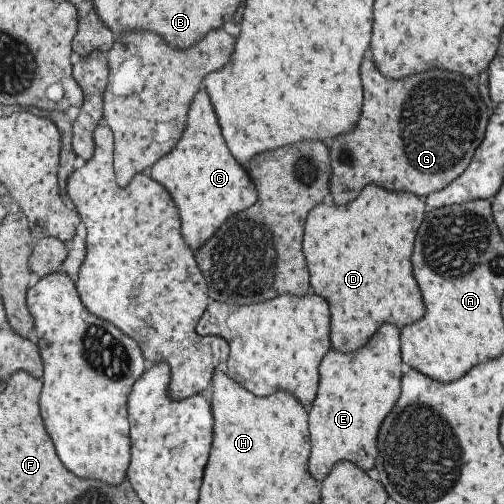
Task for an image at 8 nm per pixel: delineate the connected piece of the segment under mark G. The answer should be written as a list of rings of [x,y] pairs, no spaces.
[[[363,58],[359,70],[361,70],[361,84],[363,84],[361,116],[359,116],[359,120],[357,120],[357,124],[355,124],[355,128],[353,128],[351,132],[345,132],[345,134],[341,134],[341,136],[335,136],[333,142],[331,142],[331,178],[329,178],[329,192],[331,192],[331,196],[333,196],[333,202],[335,202],[335,204],[347,204],[347,202],[351,202],[353,198],[357,198],[357,194],[361,192],[361,188],[363,188],[367,182],[375,182],[377,186],[381,186],[381,188],[385,188],[385,190],[393,190],[393,192],[413,192],[415,196],[427,196],[429,192],[441,190],[443,186],[451,184],[451,182],[467,168],[467,164],[471,162],[473,152],[475,152],[475,149],[481,144],[489,117],[494,111],[483,104],[483,101],[479,98],[477,86],[475,86],[469,78],[459,76],[459,74],[453,74],[453,72],[445,72],[445,70],[425,70],[425,72],[413,74],[413,76],[409,76],[409,78],[389,80],[389,78],[383,78],[383,76],[377,72],[377,68],[373,66],[371,58]]]

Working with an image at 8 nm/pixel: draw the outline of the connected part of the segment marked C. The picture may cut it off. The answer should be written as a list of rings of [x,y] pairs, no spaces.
[[[199,88],[189,104],[187,124],[179,142],[153,164],[149,176],[171,194],[173,204],[179,210],[181,236],[189,248],[199,248],[231,214],[256,203],[255,186],[247,172],[237,166],[237,160],[229,154],[205,88]]]

